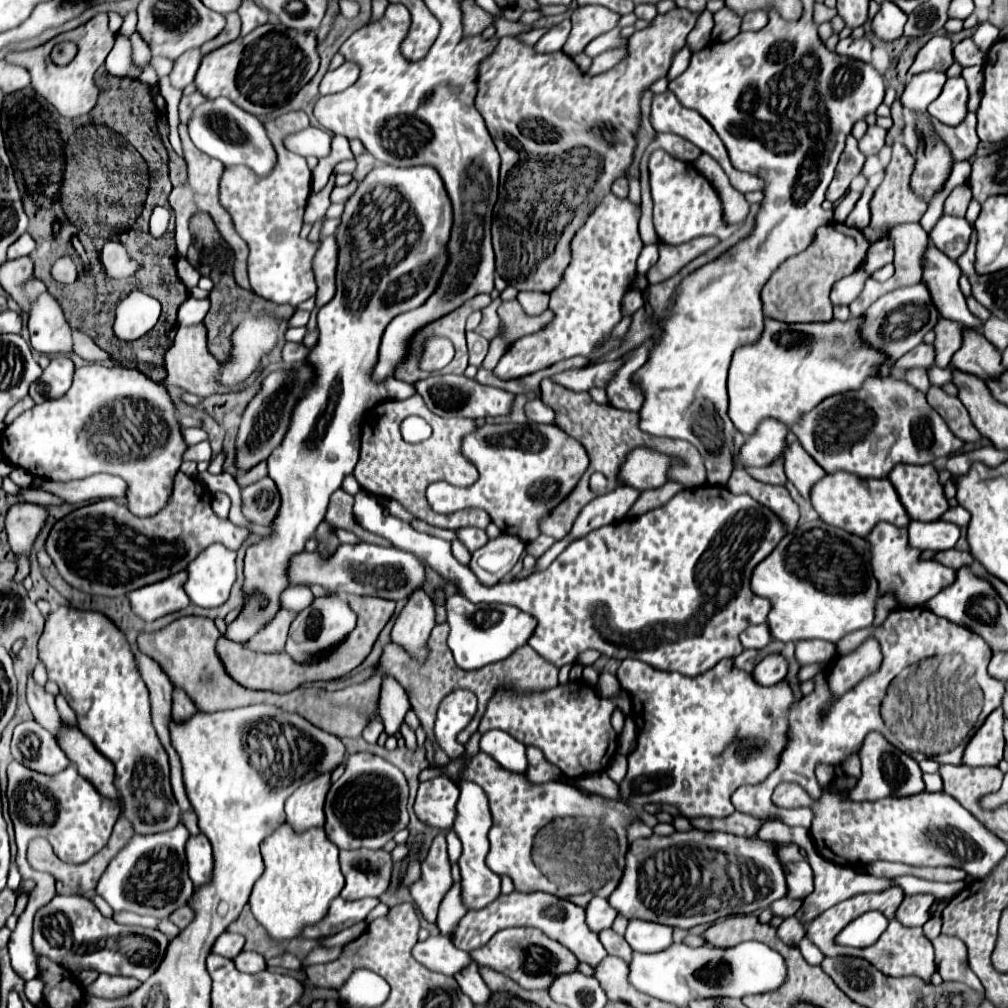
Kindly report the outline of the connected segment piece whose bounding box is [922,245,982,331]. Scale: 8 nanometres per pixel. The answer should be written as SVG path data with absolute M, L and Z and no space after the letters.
M928 247L924 257L924 281L930 285L930 293L934 297L934 305L944 319L958 321L966 329L982 331L982 321L970 313L966 305L966 297L958 287L958 279L962 275L956 261L950 261L942 251Z

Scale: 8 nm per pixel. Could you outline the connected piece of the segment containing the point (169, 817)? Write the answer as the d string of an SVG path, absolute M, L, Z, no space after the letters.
M60 605L46 617L42 637L38 641L38 657L46 667L48 679L56 681L60 693L78 715L78 729L96 745L96 749L108 757L116 767L116 787L122 795L122 815L126 815L136 833L160 833L178 825L182 811L174 801L170 789L168 755L152 727L150 719L150 695L140 677L134 647L128 643L124 631L100 611L84 611L72 605Z

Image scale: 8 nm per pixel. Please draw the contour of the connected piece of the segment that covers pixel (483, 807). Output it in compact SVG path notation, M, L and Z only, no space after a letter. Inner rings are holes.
M460 781L460 799L456 803L456 819L454 819L454 831L462 841L462 857L458 861L460 873L462 873L462 903L466 909L484 909L488 903L492 903L500 895L500 877L492 873L486 865L488 855L488 829L490 829L490 809L486 795L480 785L474 785L472 781Z

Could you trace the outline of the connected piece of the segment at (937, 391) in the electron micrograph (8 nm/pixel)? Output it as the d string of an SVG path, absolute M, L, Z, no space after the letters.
M930 387L928 403L950 423L950 429L958 437L962 437L964 441L970 441L970 443L976 443L982 439L980 431L974 427L966 407L962 405L962 401L958 401L958 397L950 397L940 387Z

